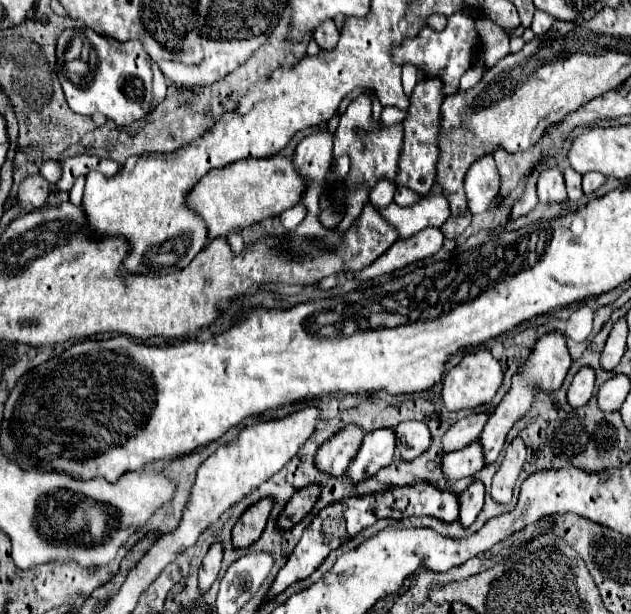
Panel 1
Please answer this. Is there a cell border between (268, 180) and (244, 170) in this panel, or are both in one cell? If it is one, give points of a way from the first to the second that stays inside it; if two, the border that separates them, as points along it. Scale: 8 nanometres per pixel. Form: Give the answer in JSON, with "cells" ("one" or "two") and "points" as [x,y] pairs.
{"cells":"one","points":[[256,177]]}

